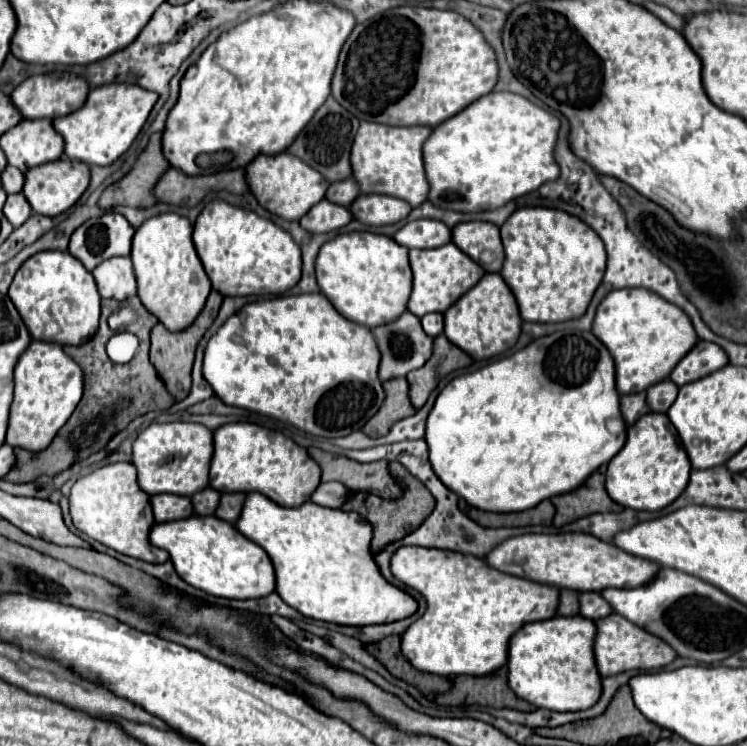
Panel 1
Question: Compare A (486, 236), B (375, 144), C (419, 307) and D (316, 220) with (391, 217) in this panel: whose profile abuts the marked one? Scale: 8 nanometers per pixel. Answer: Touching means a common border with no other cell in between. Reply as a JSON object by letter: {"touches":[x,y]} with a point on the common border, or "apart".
{"A":"apart","B":{"touches":[389,195]},"C":"apart","D":{"touches":[350,212]}}

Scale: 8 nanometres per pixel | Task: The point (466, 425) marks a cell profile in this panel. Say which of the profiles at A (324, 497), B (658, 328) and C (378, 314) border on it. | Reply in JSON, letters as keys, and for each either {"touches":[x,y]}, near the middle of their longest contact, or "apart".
{"A":"apart","B":{"touches":[610,356]},"C":"apart"}

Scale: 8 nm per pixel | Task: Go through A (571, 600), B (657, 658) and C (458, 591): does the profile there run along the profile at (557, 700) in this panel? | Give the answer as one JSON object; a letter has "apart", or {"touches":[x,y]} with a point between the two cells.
{"A":{"touches":[567,615]},"B":{"touches":[592,652]},"C":{"touches":[519,628]}}

